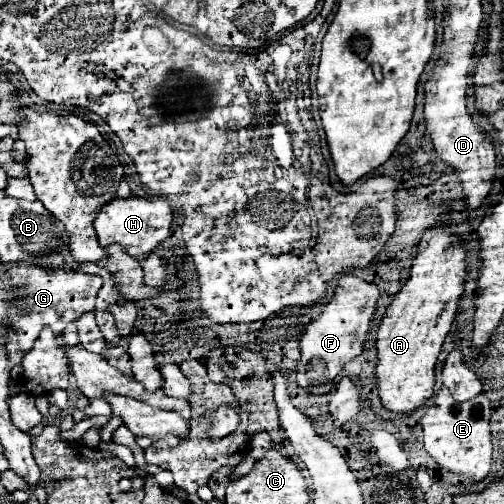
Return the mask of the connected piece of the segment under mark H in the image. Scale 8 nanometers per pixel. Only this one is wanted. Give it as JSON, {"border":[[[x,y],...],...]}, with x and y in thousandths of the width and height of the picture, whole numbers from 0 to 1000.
{"border":[[[224,393],[200,413],[200,425],[188,437],[188,460],[196,472],[196,484],[204,492],[216,492],[220,484],[236,484],[248,492],[248,500],[272,516],[292,512],[312,484],[319,484],[339,464],[339,437],[343,421],[339,409],[327,397],[292,397],[292,393]]]}

